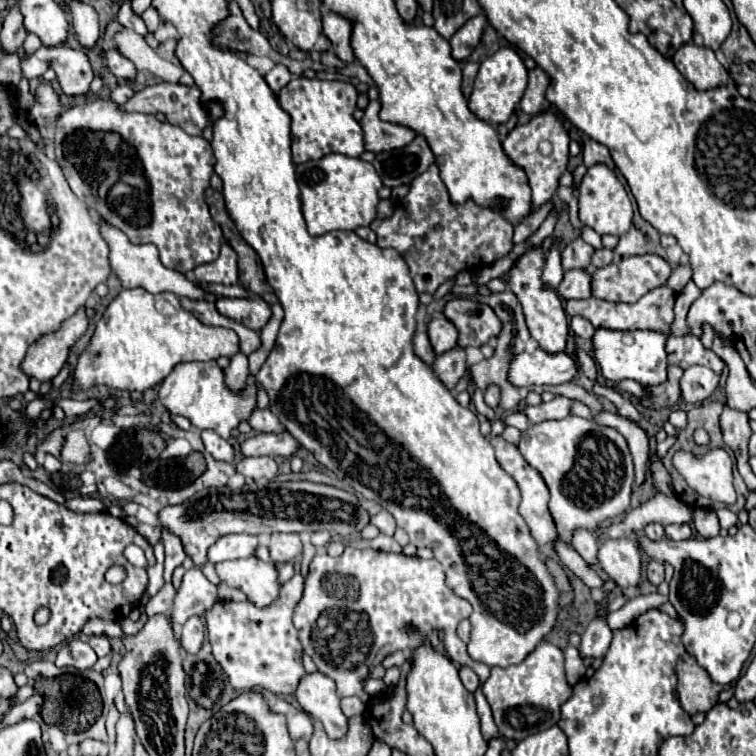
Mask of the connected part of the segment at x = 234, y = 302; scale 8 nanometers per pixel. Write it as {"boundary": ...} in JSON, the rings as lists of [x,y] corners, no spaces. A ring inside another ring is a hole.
{"boundary":[[[224,297],[224,299],[216,301],[216,309],[222,315],[226,315],[226,317],[230,317],[230,319],[234,319],[254,331],[262,331],[272,317],[270,305],[262,297],[254,297],[254,299],[228,299],[228,297]]]}

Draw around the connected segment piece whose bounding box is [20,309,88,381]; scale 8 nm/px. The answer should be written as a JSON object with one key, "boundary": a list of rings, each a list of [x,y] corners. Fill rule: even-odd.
{"boundary":[[[80,309],[68,321],[64,321],[60,331],[44,335],[30,345],[20,365],[20,371],[28,379],[36,381],[48,381],[56,377],[64,361],[68,359],[70,347],[86,333],[86,329],[88,329],[88,317],[84,309]]]}

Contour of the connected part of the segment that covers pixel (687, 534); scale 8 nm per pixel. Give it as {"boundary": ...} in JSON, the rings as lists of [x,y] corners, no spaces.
{"boundary":[[[668,525],[666,527],[666,537],[674,539],[674,541],[682,541],[682,539],[690,539],[692,537],[692,529],[690,525]]]}

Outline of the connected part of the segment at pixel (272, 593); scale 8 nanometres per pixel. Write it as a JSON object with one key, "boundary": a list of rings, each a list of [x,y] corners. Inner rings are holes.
{"boundary":[[[258,557],[216,563],[216,573],[222,583],[242,589],[254,605],[270,605],[280,591],[274,563],[262,563]]]}

